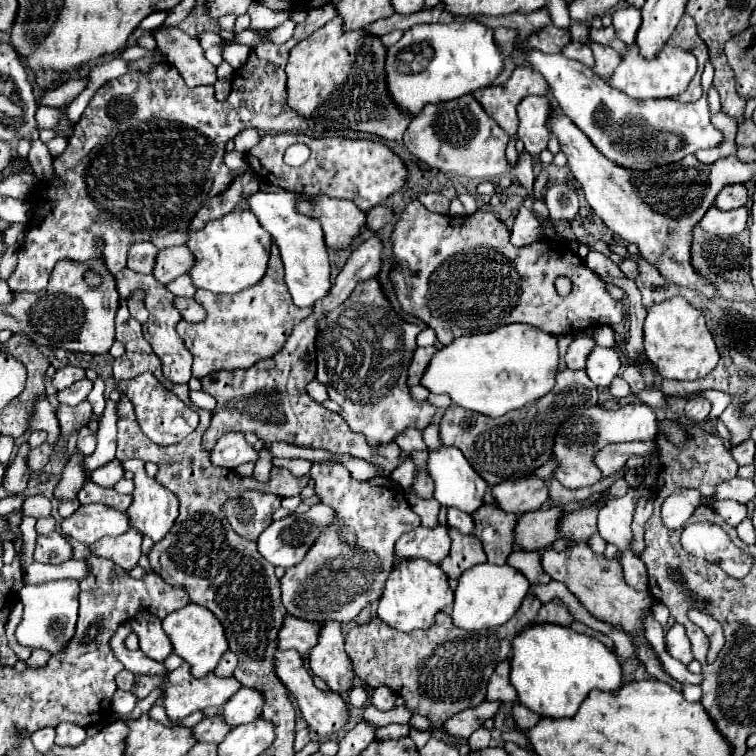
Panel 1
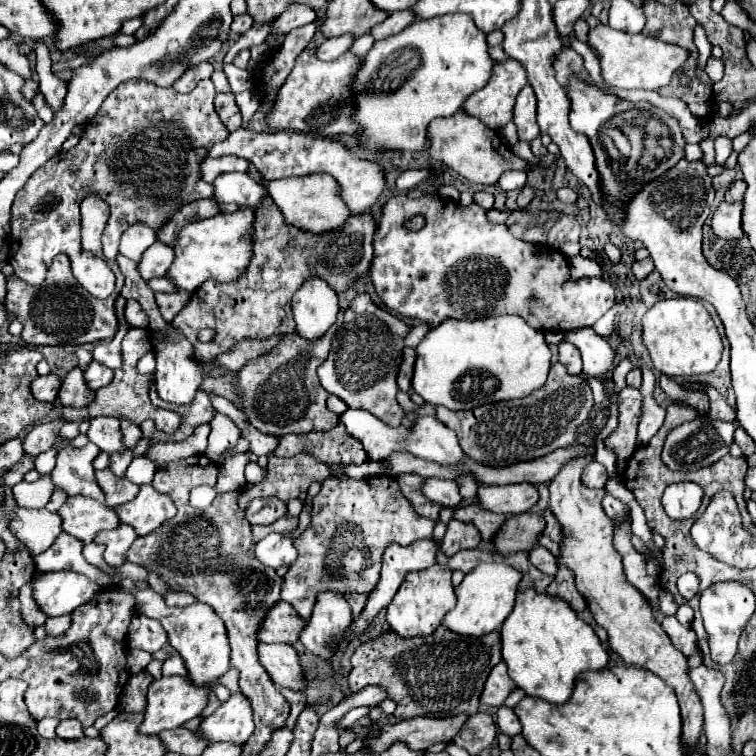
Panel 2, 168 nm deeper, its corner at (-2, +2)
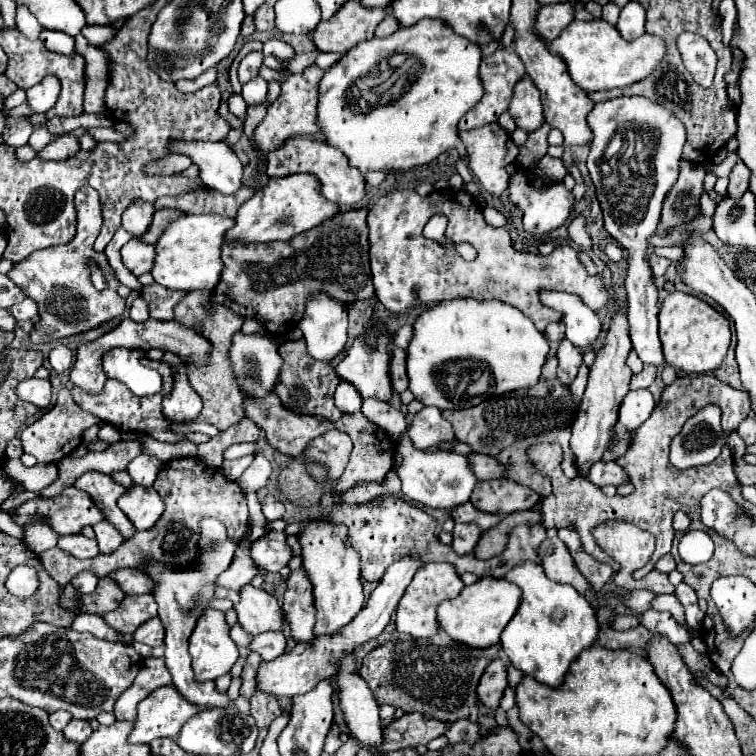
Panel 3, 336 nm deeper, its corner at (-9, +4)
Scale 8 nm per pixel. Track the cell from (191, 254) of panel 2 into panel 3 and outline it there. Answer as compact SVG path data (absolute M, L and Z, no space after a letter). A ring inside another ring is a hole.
M185 215L173 221L155 245L157 257L155 267L151 271L155 281L163 287L179 291L211 291L221 275L221 243L233 223L235 219L227 219L221 215Z

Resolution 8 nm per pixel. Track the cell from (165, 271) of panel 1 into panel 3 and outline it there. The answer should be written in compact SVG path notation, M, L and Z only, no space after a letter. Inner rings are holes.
M131 239L121 249L121 259L123 259L125 267L137 277L143 275L143 273L151 273L153 259L155 259L155 247L141 243L139 239Z

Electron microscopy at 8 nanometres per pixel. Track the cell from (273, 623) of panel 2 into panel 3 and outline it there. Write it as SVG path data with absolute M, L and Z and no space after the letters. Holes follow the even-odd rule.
M245 585L241 589L241 601L235 605L239 623L251 635L265 631L283 631L285 615L279 601L263 589Z

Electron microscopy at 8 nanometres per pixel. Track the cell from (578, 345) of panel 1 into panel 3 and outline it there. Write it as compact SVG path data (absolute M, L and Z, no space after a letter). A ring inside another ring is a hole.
M563 339L559 345L559 351L557 351L557 359L559 359L559 369L557 369L559 381L567 383L567 385L573 383L581 363L583 363L583 353L577 351L577 347L573 343Z

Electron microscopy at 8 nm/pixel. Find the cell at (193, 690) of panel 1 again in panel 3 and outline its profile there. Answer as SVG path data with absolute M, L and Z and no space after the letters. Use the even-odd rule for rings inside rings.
M165 685L153 691L153 695L145 697L139 703L137 711L139 715L129 741L151 743L159 737L177 739L181 727L199 713L199 707L193 707L193 703L185 703L185 699L177 695L177 687Z

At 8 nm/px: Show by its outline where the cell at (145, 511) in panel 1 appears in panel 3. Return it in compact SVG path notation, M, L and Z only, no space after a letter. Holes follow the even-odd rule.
M133 487L119 497L117 505L139 531L153 527L165 511L165 501L153 487Z

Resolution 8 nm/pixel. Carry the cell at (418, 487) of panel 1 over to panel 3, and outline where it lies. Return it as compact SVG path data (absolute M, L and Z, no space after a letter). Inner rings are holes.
M455 525L453 529L453 551L457 555L467 555L475 549L481 539L481 529L477 525Z

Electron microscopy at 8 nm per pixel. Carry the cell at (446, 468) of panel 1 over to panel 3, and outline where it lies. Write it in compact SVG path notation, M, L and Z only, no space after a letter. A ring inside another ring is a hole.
M423 407L413 417L405 435L409 435L413 447L421 447L421 449L455 441L453 427L443 419L437 407Z

